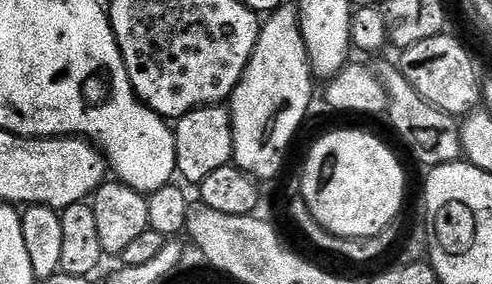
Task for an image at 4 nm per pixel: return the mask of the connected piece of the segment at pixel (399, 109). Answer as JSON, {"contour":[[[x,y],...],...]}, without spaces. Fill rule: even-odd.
{"contour":[[[386,61],[382,66],[376,69],[378,80],[386,88],[386,93],[390,96],[388,106],[388,118],[394,124],[396,132],[402,136],[404,144],[410,148],[410,153],[425,167],[433,167],[436,165],[447,165],[453,161],[463,160],[462,151],[462,126],[459,118],[448,115],[444,111],[440,111],[432,103],[428,103],[416,90],[412,87],[412,83],[408,83],[408,79],[404,79],[401,68],[397,64],[394,65],[390,61]]]}

